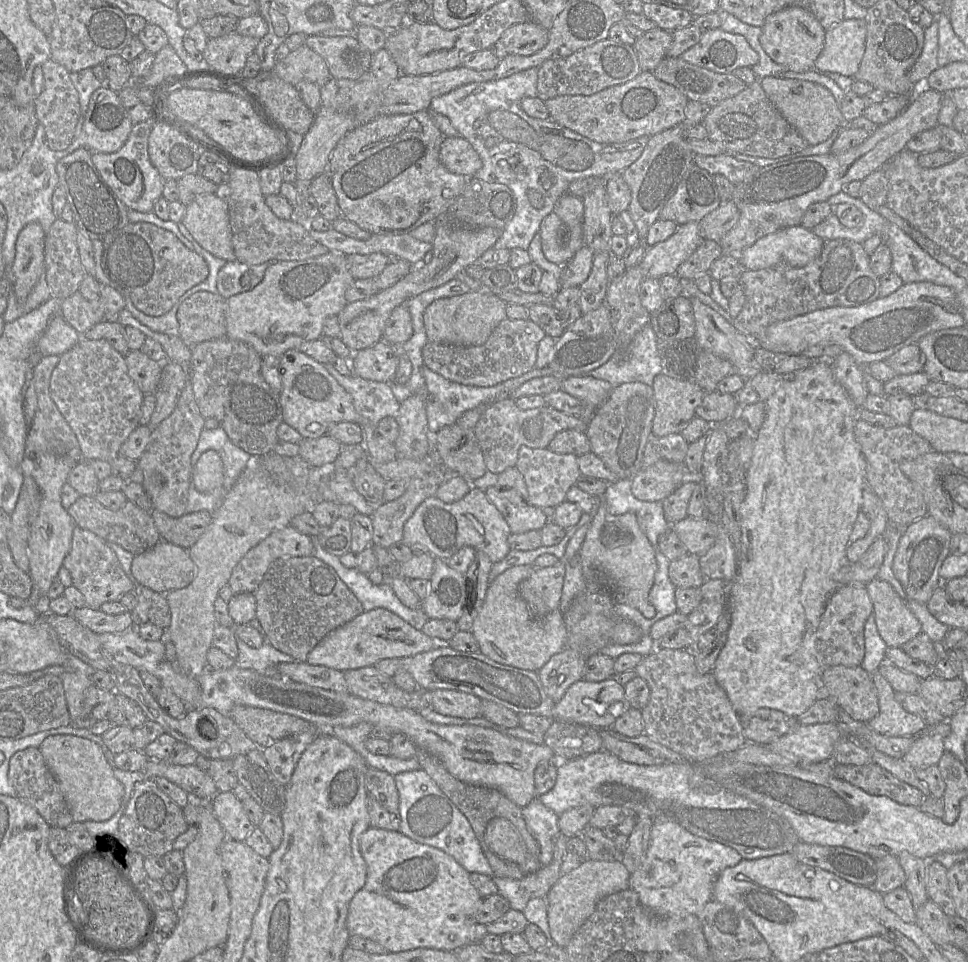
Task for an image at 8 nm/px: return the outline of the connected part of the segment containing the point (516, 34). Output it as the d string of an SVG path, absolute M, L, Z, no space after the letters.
M534 21L508 28L501 36L508 54L531 56L540 51L549 40L549 30Z

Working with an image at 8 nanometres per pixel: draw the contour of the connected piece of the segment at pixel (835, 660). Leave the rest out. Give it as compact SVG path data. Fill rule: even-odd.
M848 584L838 588L828 601L815 636L818 660L823 668L836 665L856 667L862 664L865 654L864 626L872 613L873 604L866 585Z

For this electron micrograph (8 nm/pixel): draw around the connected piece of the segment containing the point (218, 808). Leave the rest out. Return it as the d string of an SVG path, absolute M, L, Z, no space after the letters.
M218 792L211 800L211 809L229 839L243 842L256 828L233 792Z

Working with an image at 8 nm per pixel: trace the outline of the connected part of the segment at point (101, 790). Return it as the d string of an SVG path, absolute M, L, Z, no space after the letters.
M54 735L47 737L39 746L45 763L56 779L67 803L73 822L103 822L110 819L120 808L124 796L122 783L114 776L114 766L106 760L101 747L93 741L75 735Z

